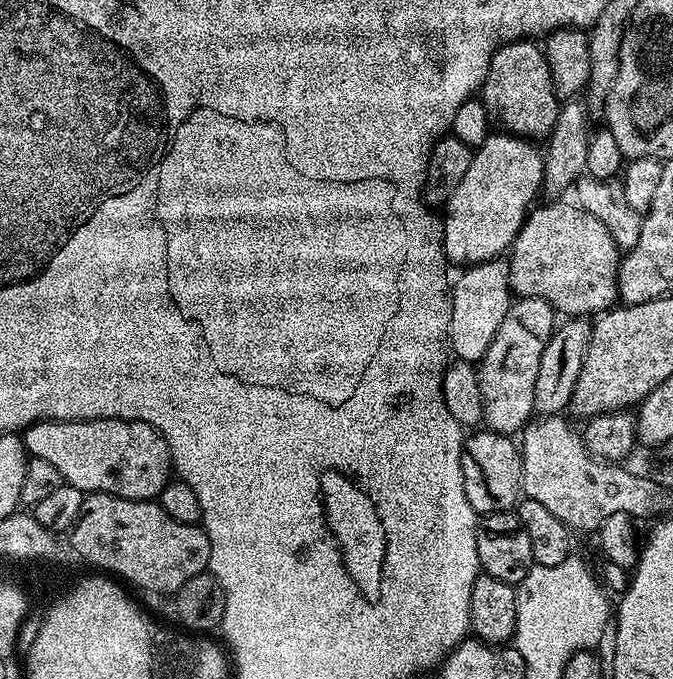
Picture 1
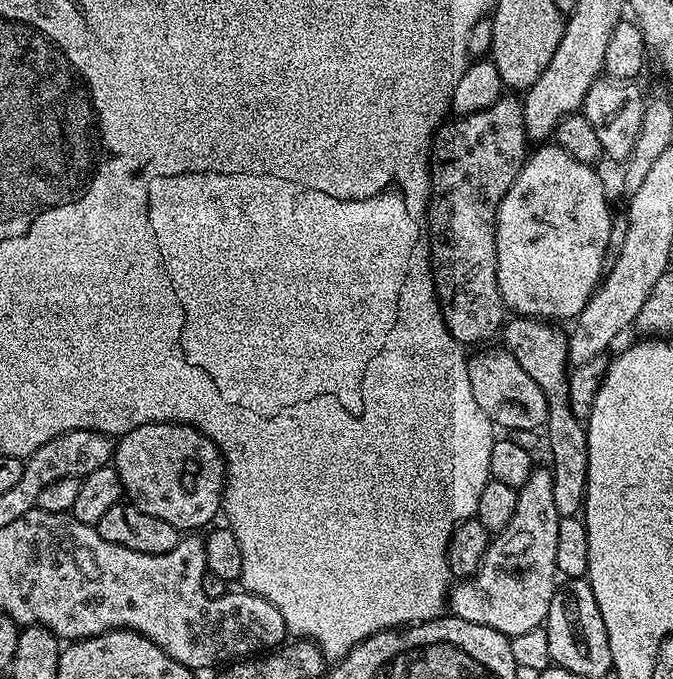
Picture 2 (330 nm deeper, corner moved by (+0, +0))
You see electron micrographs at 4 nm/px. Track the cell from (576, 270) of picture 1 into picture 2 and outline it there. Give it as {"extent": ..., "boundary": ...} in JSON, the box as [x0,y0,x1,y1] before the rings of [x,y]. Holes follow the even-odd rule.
{"extent":[496,142,613,322],"boundary":[[[554,142],[545,143],[543,146],[531,153],[520,167],[518,178],[514,178],[514,186],[506,190],[502,202],[496,211],[496,257],[498,258],[498,290],[504,299],[505,309],[514,311],[524,318],[547,318],[552,322],[571,321],[586,306],[586,302],[596,291],[605,270],[603,268],[603,255],[606,252],[606,242],[609,241],[613,209],[608,209],[608,200],[604,197],[604,184],[595,171],[593,165],[578,162],[566,150],[559,148]]]}

